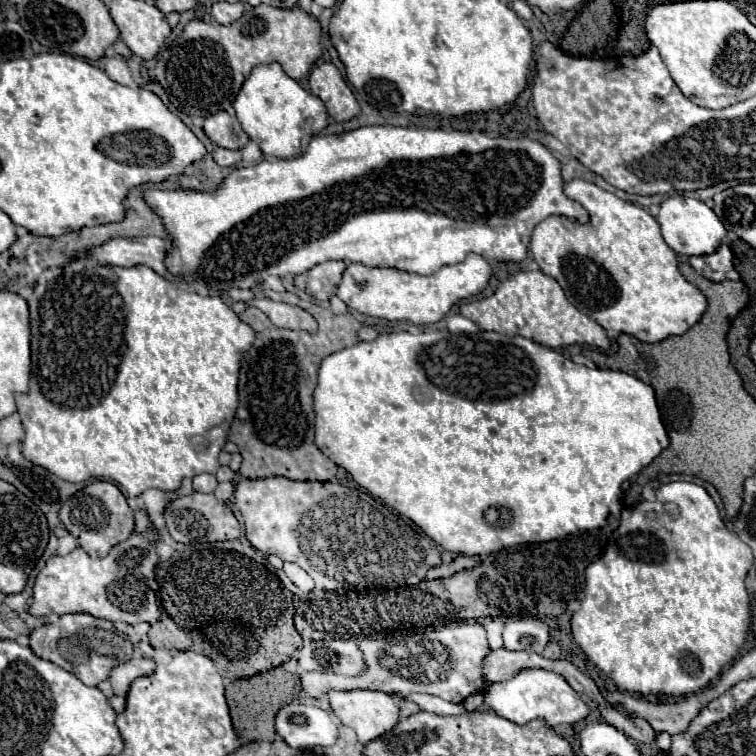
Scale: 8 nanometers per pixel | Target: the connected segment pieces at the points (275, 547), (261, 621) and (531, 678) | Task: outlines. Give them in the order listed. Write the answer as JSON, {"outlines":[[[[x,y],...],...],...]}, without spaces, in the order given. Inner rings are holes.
{"outlines":[[[[265,477],[253,481],[241,479],[235,485],[233,505],[241,513],[245,535],[257,551],[265,555],[277,555],[283,561],[297,563],[317,581],[317,589],[321,591],[339,589],[343,587],[343,581],[353,591],[361,591],[361,587],[395,589],[405,585],[417,585],[425,579],[429,567],[441,565],[441,553],[427,535],[413,533],[413,527],[409,523],[403,523],[399,515],[389,511],[379,499],[373,499],[363,489],[351,489],[347,485],[329,481],[293,481],[285,477]]],[[[191,549],[177,551],[169,561],[157,567],[161,621],[149,631],[149,643],[155,649],[179,649],[207,655],[211,661],[229,665],[229,677],[253,677],[273,667],[287,663],[295,649],[301,647],[301,635],[293,625],[295,607],[283,595],[281,581],[273,569],[255,563],[253,559],[223,549]]],[[[523,669],[513,679],[495,683],[489,689],[485,689],[483,699],[485,699],[485,705],[489,705],[497,715],[517,725],[525,725],[537,717],[543,717],[551,727],[557,727],[563,723],[573,725],[579,719],[587,717],[589,713],[589,707],[579,697],[579,693],[575,693],[561,675],[545,669]]]]}

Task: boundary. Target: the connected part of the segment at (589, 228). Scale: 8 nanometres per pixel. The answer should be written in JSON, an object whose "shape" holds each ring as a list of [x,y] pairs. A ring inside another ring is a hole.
{"shape":[[[571,179],[565,183],[563,191],[569,199],[581,203],[581,207],[589,213],[589,221],[579,223],[569,217],[551,215],[535,227],[529,251],[533,253],[533,259],[539,263],[541,271],[561,285],[565,297],[581,313],[595,319],[612,340],[620,333],[627,333],[643,343],[657,343],[671,335],[683,335],[701,319],[707,309],[707,299],[679,273],[675,251],[663,241],[655,217],[644,209],[649,203],[649,196],[626,194],[619,199],[617,195],[583,179]]]}

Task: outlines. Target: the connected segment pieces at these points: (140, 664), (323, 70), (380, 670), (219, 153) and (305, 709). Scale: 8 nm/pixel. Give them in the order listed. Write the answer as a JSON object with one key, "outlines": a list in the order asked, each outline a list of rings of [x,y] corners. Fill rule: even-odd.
{"outlines":[[[[137,657],[137,659],[131,659],[131,661],[123,663],[123,665],[117,665],[117,667],[111,671],[109,681],[111,681],[111,685],[113,685],[115,695],[125,697],[125,695],[127,695],[127,689],[131,687],[131,683],[133,683],[137,677],[151,675],[153,671],[155,671],[155,661]]],[[[319,63],[309,75],[311,93],[317,95],[335,121],[349,121],[361,113],[361,107],[333,63]]],[[[455,621],[445,629],[427,629],[423,633],[407,637],[383,637],[383,639],[359,639],[359,649],[363,653],[365,671],[357,677],[345,675],[325,675],[325,673],[303,673],[301,689],[311,697],[319,697],[331,689],[351,691],[351,689],[371,689],[383,691],[387,695],[407,697],[411,693],[437,695],[449,703],[463,703],[465,697],[483,691],[487,685],[483,681],[481,661],[489,653],[487,637],[479,623]]],[[[217,147],[215,153],[213,153],[213,159],[223,165],[223,167],[229,167],[229,165],[237,165],[241,161],[241,151],[229,151],[229,149],[223,149],[223,147]]],[[[289,703],[279,709],[275,731],[289,747],[333,745],[339,733],[337,723],[327,711],[301,703]]]]}

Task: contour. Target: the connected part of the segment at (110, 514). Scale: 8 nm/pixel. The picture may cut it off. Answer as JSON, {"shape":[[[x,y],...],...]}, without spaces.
{"shape":[[[95,481],[77,491],[67,503],[63,503],[59,519],[91,557],[105,557],[111,551],[111,547],[125,541],[135,527],[133,511],[127,505],[125,495],[109,481]]]}

